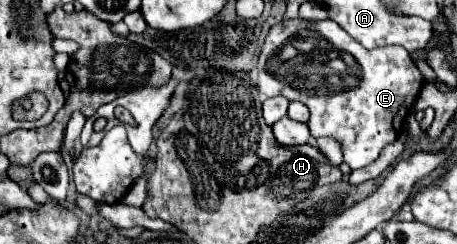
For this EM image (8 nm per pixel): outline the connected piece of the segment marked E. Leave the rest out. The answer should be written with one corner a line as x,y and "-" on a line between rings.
282,20
268,32
262,52
258,56
258,82
256,88
264,96
284,96
288,100
298,100
310,108
310,132
312,138
332,136
342,142
344,162
352,170
372,164
382,148
394,144
404,130
406,118
414,108
416,96
424,84
422,72
412,62
412,56
402,46
384,46
366,50
354,38
348,36
334,20

